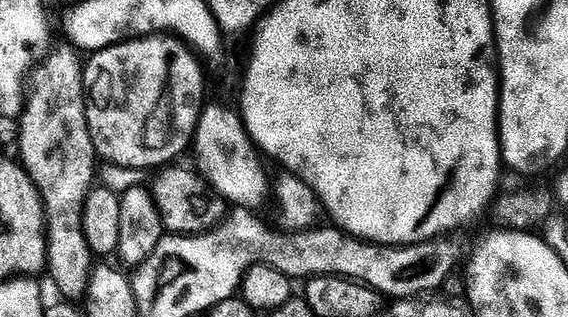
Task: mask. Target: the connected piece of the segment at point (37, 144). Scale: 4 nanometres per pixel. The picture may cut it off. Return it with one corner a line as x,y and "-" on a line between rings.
65,45
62,51
50,54
36,68
31,77
31,91
24,111
19,116
21,147
20,162
25,171
35,181
45,202
47,216
47,242
49,244
49,258
47,260
47,275
53,278
53,283
69,299
86,298
89,281
95,270
94,252
91,250
85,236
85,203
89,200
89,193
95,186
93,178
97,175
99,156
95,145
91,141
91,133
87,125
85,112
85,76
83,74
83,59
72,46

